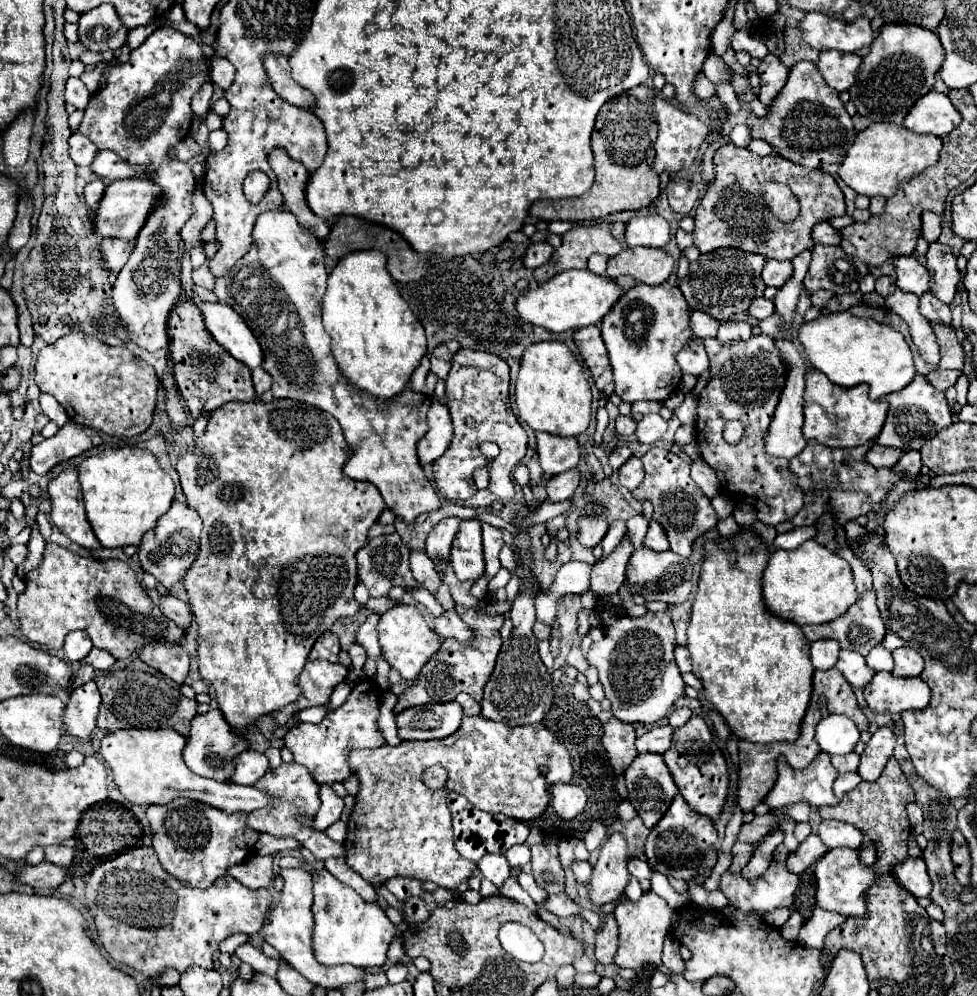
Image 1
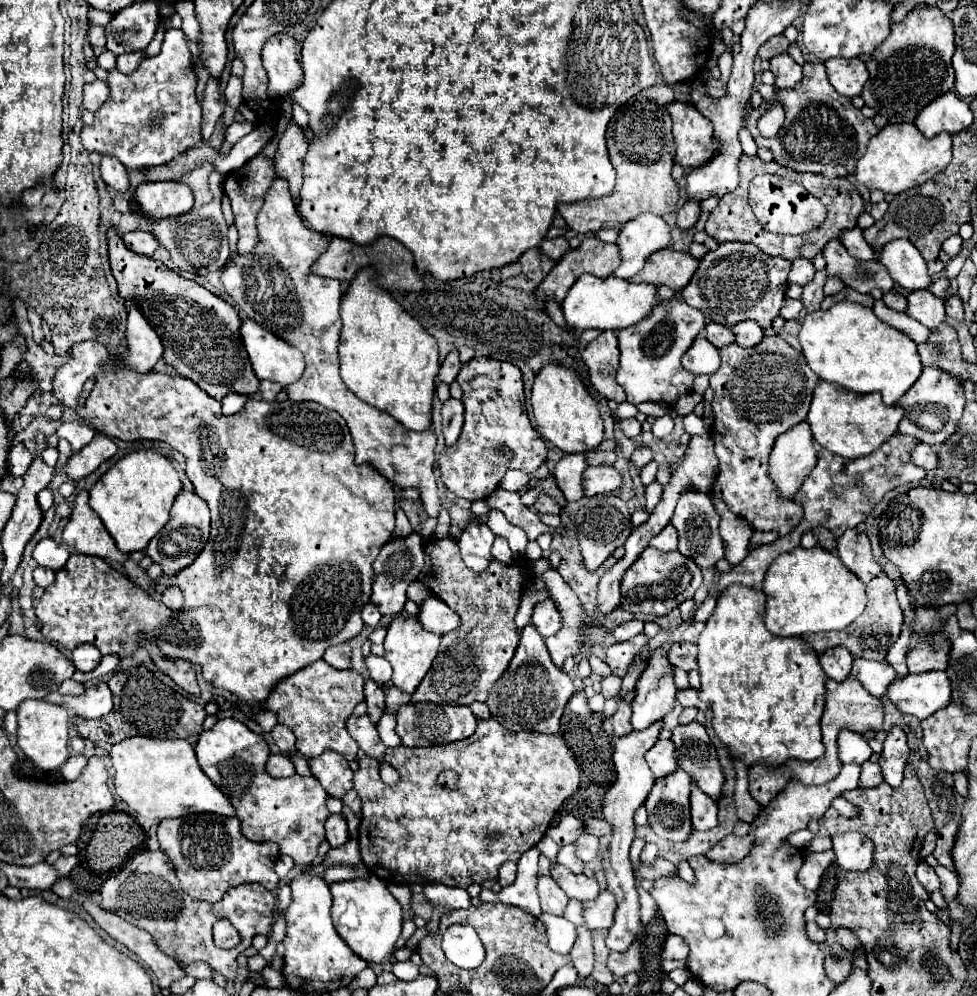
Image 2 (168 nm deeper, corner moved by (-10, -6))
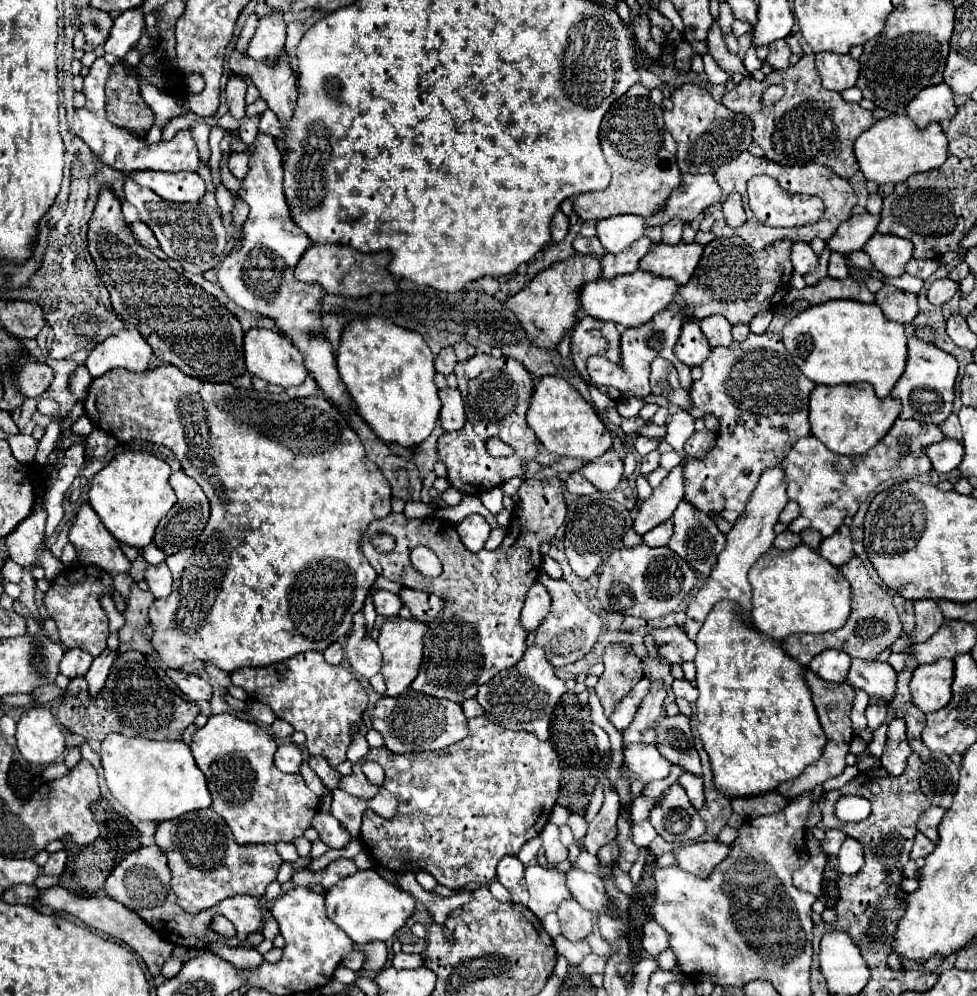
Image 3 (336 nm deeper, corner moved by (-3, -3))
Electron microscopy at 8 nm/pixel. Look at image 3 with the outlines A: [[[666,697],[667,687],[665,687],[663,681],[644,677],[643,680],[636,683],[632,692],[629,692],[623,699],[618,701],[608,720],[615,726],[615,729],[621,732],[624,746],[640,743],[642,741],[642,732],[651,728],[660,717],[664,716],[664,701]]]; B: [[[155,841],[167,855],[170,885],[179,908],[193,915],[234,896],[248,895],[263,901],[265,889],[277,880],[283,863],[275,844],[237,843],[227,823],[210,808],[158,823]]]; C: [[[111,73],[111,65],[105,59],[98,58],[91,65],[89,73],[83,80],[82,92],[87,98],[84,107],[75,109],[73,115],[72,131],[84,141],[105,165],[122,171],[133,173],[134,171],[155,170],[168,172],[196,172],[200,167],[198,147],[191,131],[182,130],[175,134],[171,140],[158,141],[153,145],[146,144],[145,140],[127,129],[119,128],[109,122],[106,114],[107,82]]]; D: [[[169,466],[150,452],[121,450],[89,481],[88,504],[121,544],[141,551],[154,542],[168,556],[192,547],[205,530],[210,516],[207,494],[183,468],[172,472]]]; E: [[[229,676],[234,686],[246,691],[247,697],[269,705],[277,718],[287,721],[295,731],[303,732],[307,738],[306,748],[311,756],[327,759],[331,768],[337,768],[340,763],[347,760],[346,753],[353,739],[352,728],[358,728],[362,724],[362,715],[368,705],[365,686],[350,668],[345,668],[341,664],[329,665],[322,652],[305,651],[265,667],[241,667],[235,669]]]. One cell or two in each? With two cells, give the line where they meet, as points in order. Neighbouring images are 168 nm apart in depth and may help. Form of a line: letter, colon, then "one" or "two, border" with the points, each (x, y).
A: two, border (651, 679), (646, 694), (640, 700), (630, 725), (621, 732)
B: one
C: one
D: two, border (172, 472), (168, 476), (168, 482), (174, 491), (176, 500), (156, 526), (153, 541)
E: one

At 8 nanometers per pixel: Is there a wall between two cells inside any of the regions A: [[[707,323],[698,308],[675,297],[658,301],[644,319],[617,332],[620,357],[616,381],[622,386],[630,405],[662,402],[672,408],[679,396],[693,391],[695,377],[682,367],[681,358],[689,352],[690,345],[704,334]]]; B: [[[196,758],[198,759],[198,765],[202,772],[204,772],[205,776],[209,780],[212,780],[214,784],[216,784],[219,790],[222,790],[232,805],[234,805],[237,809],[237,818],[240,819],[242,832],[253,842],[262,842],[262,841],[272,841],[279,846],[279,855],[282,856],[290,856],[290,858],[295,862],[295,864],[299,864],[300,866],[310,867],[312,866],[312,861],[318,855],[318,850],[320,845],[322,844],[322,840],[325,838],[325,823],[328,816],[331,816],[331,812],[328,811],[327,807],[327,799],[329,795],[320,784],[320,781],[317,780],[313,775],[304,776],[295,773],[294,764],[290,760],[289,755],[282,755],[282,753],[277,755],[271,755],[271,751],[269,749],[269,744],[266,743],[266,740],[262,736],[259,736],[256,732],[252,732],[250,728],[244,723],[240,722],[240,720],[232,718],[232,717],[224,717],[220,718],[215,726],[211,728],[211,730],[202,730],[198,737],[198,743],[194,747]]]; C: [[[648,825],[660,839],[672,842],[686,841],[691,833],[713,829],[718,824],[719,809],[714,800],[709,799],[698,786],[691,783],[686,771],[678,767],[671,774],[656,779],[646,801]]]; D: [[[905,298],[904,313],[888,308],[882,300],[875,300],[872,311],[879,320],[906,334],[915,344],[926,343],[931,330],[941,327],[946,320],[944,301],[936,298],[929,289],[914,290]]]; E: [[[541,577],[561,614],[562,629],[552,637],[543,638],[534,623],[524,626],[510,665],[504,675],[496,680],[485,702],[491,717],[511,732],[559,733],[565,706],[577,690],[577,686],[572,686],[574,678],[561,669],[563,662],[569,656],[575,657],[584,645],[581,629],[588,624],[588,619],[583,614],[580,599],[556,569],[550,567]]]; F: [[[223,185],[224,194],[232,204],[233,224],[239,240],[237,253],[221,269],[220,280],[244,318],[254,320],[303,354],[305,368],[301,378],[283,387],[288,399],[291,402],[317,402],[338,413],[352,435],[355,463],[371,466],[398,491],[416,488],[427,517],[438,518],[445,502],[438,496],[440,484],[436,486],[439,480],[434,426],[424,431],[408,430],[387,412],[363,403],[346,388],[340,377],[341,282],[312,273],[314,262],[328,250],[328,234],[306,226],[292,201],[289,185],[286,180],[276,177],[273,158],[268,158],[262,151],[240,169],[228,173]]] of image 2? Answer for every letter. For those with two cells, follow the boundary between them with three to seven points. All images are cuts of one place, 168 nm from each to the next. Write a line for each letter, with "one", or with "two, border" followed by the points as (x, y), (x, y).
A: one
B: two, border (270, 754), (264, 765), (264, 769), (268, 774), (272, 777), (285, 777), (295, 773)
C: two, border (692, 784), (688, 798), (692, 831)
D: two, border (904, 312), (917, 319), (930, 331)
E: two, border (545, 638), (544, 642), (550, 659), (560, 669)
F: two, border (277, 178), (263, 195), (263, 204), (256, 217), (257, 243), (249, 253), (235, 254)

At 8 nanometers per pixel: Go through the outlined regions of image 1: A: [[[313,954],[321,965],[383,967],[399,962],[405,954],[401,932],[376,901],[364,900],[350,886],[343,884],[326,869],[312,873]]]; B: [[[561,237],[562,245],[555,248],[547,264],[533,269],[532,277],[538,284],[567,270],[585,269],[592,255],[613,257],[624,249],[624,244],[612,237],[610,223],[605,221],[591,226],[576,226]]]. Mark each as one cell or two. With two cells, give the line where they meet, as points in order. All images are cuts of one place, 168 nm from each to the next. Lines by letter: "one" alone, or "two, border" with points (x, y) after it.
A: two, border (399, 938), (396, 937), (389, 944), (386, 952), (388, 963)
B: one

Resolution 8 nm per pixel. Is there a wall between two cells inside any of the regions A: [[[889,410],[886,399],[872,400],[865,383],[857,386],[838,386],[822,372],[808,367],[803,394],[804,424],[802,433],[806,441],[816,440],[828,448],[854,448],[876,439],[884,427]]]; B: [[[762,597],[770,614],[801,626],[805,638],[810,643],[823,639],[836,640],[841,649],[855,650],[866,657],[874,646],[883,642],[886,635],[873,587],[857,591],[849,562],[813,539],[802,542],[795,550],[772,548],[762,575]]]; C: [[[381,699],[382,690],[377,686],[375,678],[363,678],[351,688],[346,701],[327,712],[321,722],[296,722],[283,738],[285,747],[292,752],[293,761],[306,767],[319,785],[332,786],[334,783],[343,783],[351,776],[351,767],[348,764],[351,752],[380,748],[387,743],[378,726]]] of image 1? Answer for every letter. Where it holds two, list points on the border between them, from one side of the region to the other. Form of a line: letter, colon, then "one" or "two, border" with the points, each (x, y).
A: one
B: two, border (860, 592), (857, 599), (834, 619), (824, 623), (805, 624), (801, 627)
C: one

